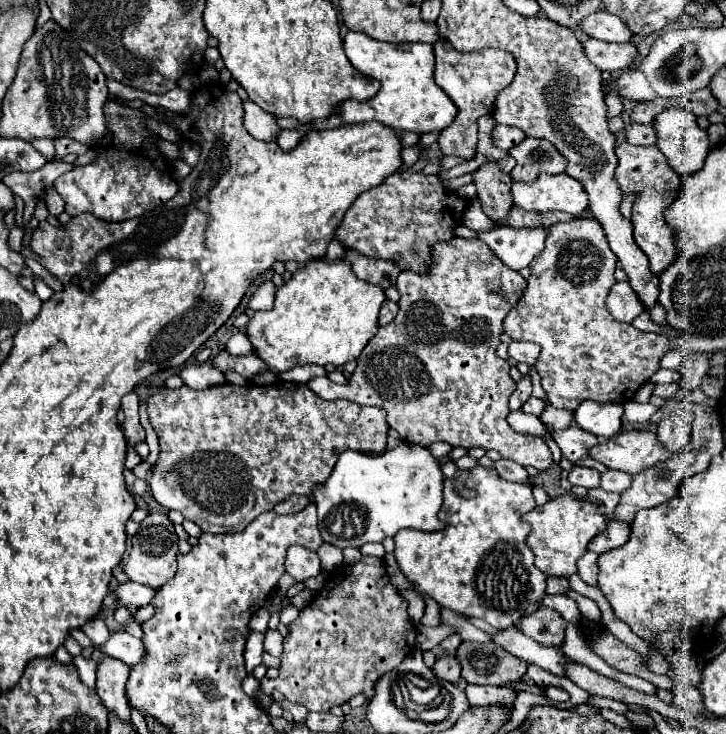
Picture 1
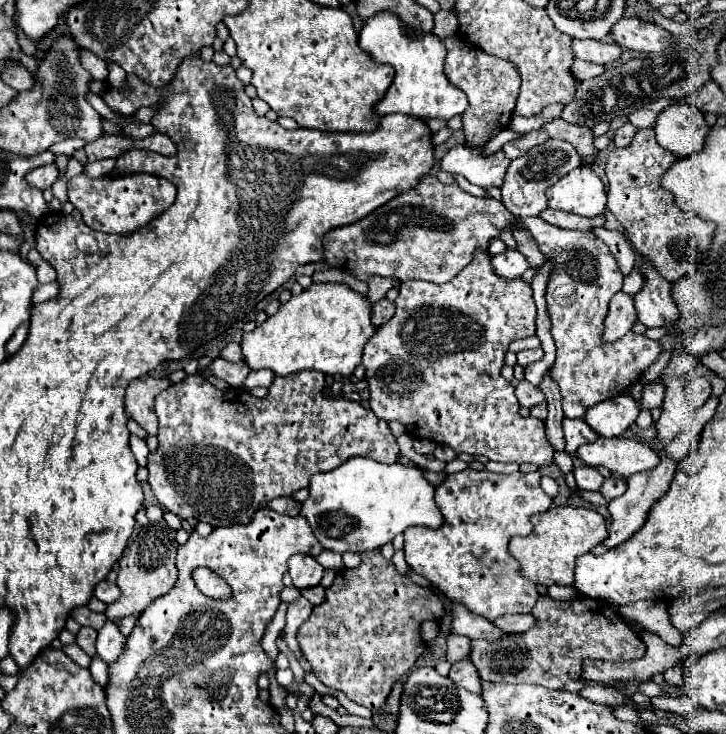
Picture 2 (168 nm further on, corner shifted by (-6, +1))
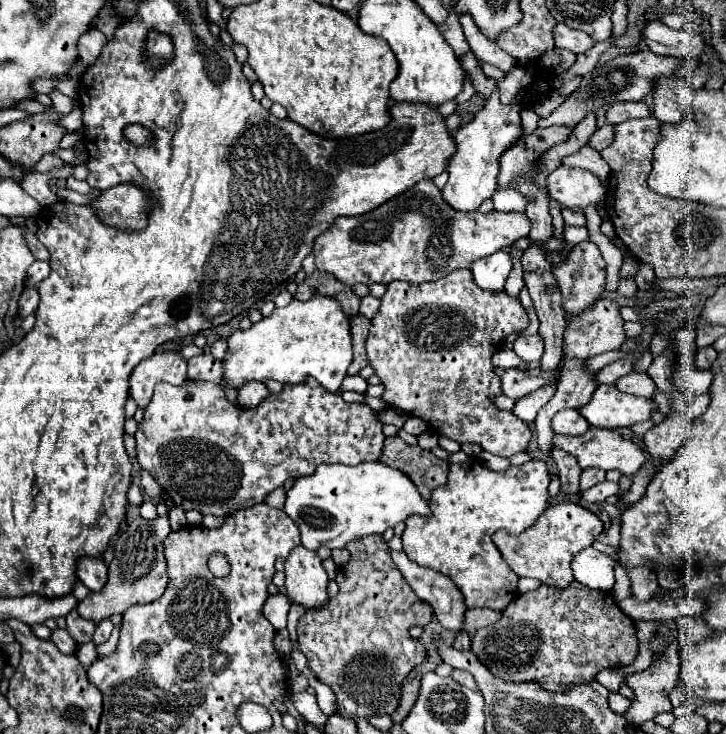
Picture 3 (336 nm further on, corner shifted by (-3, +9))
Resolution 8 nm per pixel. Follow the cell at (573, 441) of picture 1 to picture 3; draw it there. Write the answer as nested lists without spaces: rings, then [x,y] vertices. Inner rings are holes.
[[[562,410],[554,414],[552,428],[556,434],[562,436],[580,436],[590,428],[590,424],[580,416],[578,410]]]

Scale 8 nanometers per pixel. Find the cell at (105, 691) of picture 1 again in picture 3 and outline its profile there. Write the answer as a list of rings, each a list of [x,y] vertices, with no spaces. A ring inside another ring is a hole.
[[[88,642],[88,644],[80,644],[78,650],[76,650],[76,656],[78,656],[78,660],[82,662],[84,668],[90,668],[90,664],[92,664],[94,660],[98,660],[96,646],[94,646],[92,642]]]

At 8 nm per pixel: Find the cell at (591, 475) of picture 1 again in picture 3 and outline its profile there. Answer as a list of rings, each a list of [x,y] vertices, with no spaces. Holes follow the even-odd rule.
[[[586,468],[582,470],[582,476],[580,476],[580,490],[588,490],[590,486],[598,484],[604,480],[604,474],[600,468]]]

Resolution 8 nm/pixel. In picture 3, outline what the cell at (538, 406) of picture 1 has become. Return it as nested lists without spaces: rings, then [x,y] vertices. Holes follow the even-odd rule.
[[[548,384],[548,386],[542,386],[540,390],[532,392],[530,396],[520,398],[520,400],[516,402],[516,406],[514,406],[512,412],[514,412],[518,418],[526,420],[526,422],[534,422],[538,410],[554,396],[554,392],[556,392],[556,386],[550,386],[550,384]]]

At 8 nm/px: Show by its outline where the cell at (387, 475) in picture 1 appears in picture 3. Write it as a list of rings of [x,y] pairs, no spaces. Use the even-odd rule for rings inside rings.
[[[362,462],[358,466],[320,464],[312,476],[294,482],[286,494],[284,512],[300,526],[302,546],[318,550],[320,546],[344,548],[362,536],[382,534],[412,514],[430,516],[430,506],[422,500],[414,482],[398,468],[382,462]]]

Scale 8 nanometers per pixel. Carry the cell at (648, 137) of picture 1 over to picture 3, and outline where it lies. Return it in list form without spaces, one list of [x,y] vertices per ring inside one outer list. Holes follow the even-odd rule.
[[[606,122],[602,128],[598,128],[598,130],[592,134],[592,138],[588,140],[588,144],[600,152],[600,150],[604,150],[604,148],[612,142],[612,138],[614,138],[614,126]]]

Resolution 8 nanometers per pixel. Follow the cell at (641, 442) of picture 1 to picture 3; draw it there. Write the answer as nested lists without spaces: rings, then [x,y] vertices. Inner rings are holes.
[[[590,428],[590,432],[582,436],[554,436],[554,446],[574,454],[578,458],[578,464],[582,468],[602,468],[602,470],[620,470],[626,476],[632,476],[640,470],[640,466],[646,462],[646,452],[634,444],[632,440],[622,438],[616,430],[604,430],[604,428]]]

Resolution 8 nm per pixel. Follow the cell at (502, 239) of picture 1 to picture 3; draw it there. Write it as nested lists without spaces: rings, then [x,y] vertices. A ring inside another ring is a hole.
[[[500,250],[488,258],[480,258],[472,264],[474,282],[484,290],[502,290],[512,266],[514,264],[506,250]]]

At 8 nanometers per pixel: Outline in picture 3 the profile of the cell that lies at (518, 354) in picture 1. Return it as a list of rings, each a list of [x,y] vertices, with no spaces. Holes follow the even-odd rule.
[[[526,336],[526,338],[518,338],[514,342],[514,352],[524,360],[524,362],[538,362],[542,352],[544,352],[544,344],[540,336]]]

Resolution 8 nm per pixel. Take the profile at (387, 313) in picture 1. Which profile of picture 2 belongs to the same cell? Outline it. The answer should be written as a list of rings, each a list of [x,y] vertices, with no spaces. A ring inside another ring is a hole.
[[[383,298],[379,302],[373,302],[371,304],[371,322],[373,322],[373,326],[379,328],[381,324],[385,324],[393,316],[393,312],[395,312],[395,304],[389,302],[387,298]]]

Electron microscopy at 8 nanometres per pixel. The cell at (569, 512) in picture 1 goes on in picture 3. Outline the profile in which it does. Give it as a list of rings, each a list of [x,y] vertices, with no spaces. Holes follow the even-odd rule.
[[[562,502],[562,504],[552,504],[548,506],[542,516],[536,520],[534,526],[530,526],[526,532],[512,536],[506,530],[498,530],[492,540],[498,546],[500,554],[508,562],[508,566],[518,574],[518,576],[530,576],[538,578],[548,586],[556,588],[566,588],[574,578],[572,578],[572,568],[570,562],[572,558],[582,550],[592,546],[592,542],[602,534],[604,526],[596,514],[590,510],[572,504],[572,502]]]

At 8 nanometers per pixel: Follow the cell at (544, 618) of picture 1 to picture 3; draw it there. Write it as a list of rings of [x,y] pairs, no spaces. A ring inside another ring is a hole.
[[[472,608],[466,612],[466,622],[462,626],[462,630],[474,634],[478,628],[484,628],[484,626],[490,626],[490,624],[496,624],[498,618],[500,618],[502,612],[494,612],[490,608]]]

